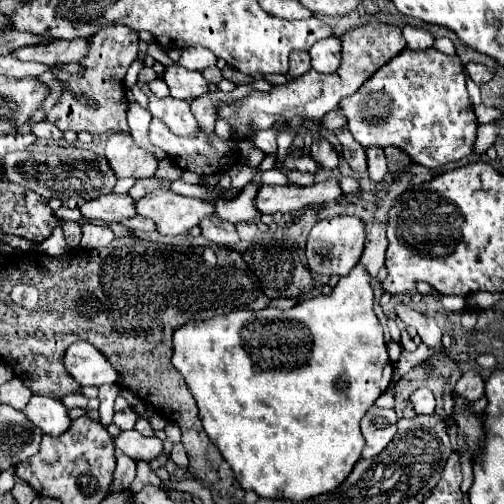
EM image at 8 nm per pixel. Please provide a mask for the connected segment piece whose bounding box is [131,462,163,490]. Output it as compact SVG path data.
M137 462L137 476L135 476L131 488L139 490L145 484L159 484L159 486L163 486L163 482L157 478L157 474L149 468L149 462Z

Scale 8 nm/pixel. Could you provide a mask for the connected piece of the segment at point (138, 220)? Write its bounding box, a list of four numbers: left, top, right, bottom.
[121,216,155,230]

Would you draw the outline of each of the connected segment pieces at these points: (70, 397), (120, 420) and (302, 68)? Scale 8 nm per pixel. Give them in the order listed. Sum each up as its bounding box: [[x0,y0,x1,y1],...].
[[61,394,99,410],[113,408,139,430],[289,52,311,76]]

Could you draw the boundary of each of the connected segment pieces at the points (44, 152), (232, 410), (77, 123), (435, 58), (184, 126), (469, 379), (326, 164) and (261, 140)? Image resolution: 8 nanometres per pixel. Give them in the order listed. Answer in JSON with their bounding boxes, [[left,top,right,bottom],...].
[[3,140,117,208],[171,266,393,502],[45,26,139,136],[339,48,477,168],[147,94,199,136],[453,372,485,402],[311,140,339,170],[255,122,285,154]]

